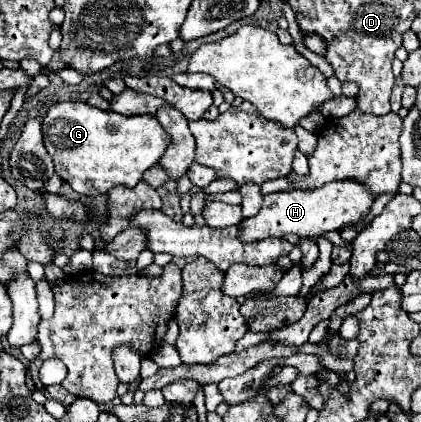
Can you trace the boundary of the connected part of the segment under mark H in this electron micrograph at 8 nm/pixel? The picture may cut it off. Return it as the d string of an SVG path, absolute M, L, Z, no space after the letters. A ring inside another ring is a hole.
M335 181L311 191L281 191L263 197L263 205L257 215L239 223L239 239L243 243L257 243L267 237L285 237L295 233L299 237L319 237L325 231L337 231L343 225L359 221L373 205L371 195L357 183Z

